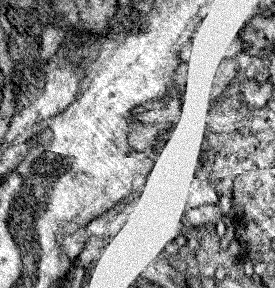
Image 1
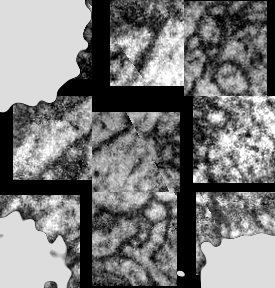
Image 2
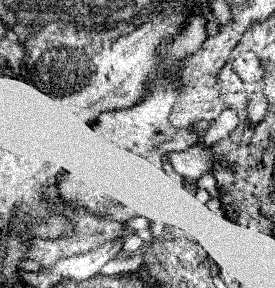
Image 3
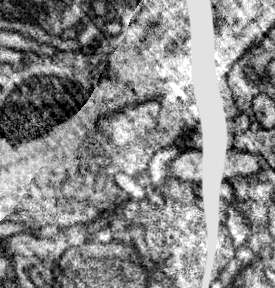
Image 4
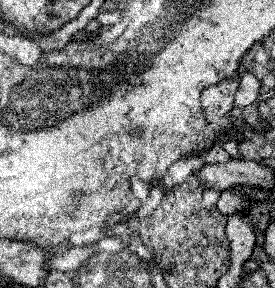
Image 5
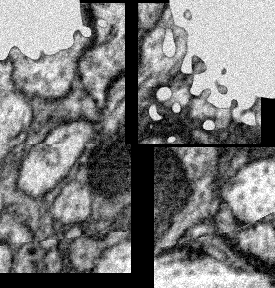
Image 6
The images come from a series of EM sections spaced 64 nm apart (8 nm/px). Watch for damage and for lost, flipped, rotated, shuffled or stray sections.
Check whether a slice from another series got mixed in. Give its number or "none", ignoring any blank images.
6

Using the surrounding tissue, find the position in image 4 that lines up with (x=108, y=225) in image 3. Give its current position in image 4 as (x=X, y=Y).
(x=111, y=190)

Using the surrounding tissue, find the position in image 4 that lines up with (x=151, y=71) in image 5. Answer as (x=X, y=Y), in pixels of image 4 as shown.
(x=156, y=54)

